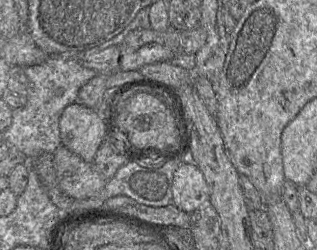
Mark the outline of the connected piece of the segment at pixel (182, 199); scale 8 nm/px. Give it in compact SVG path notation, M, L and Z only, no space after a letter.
M189 158L174 173L172 203L189 214L210 203L209 187L204 175Z

